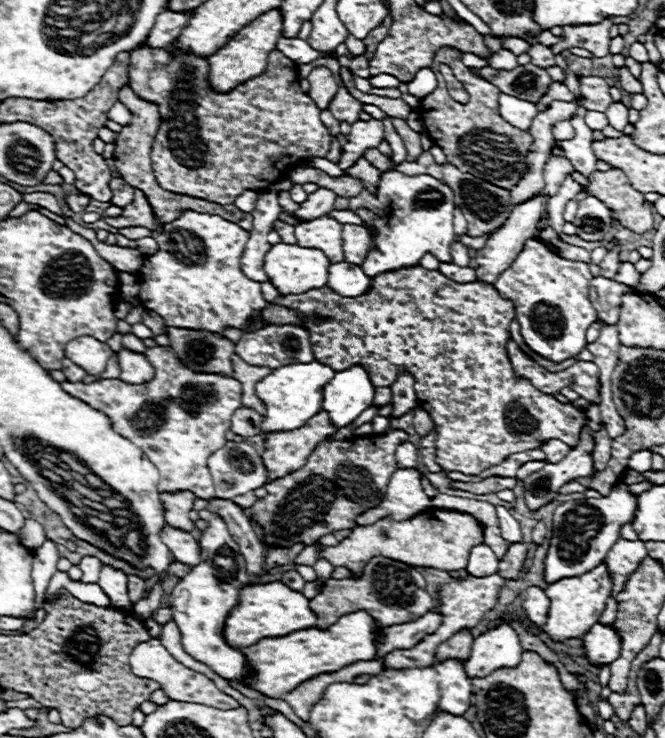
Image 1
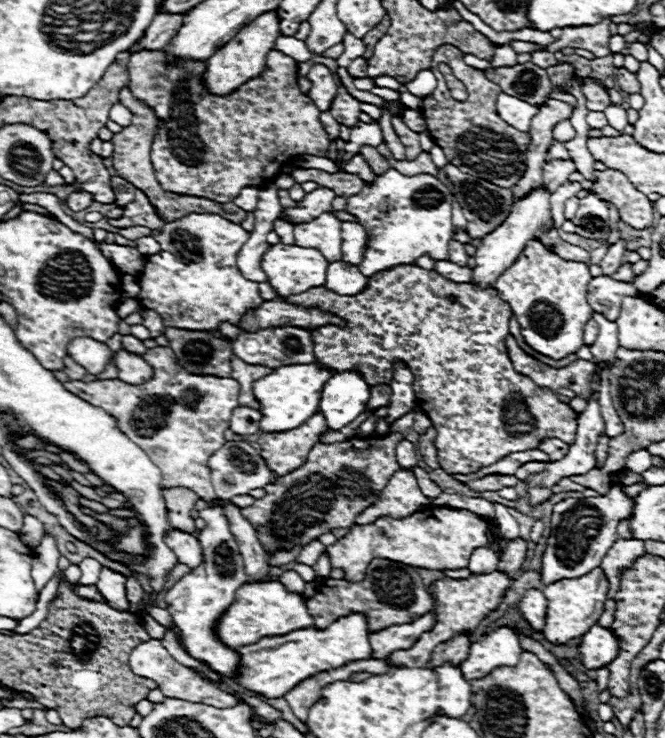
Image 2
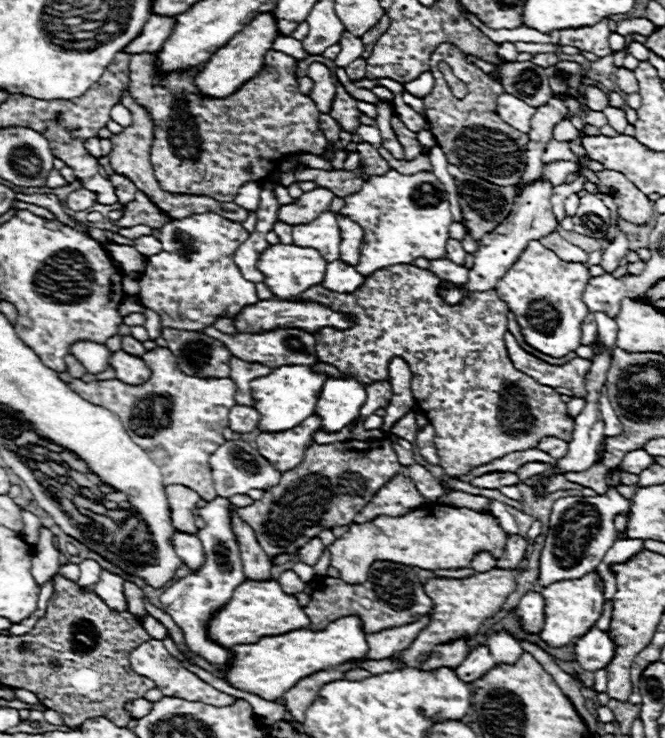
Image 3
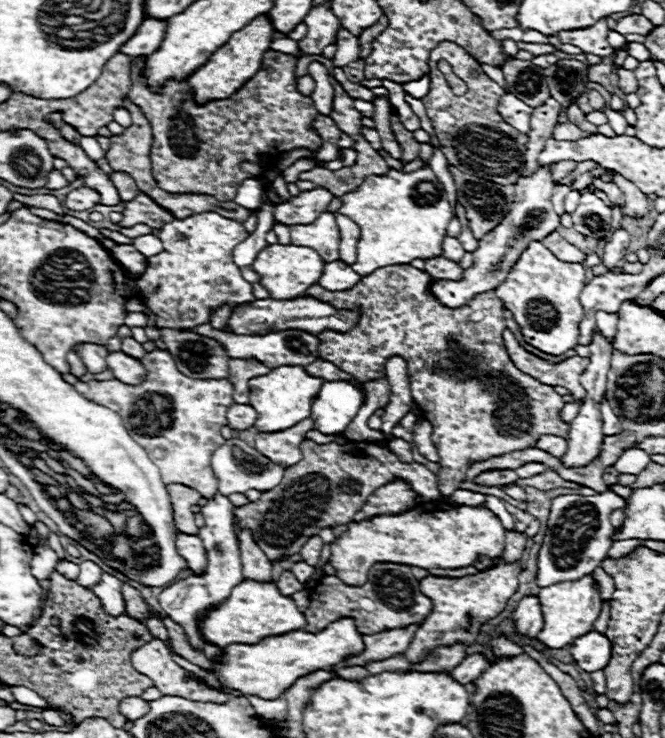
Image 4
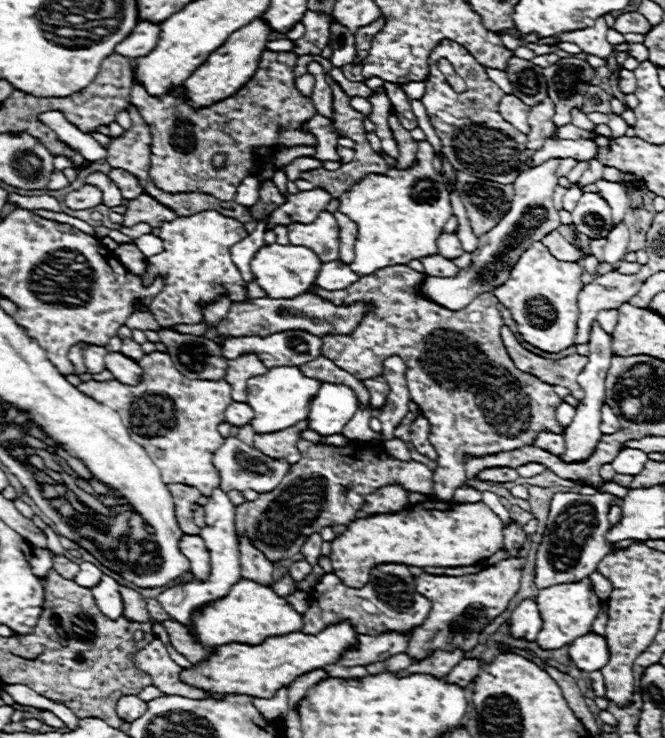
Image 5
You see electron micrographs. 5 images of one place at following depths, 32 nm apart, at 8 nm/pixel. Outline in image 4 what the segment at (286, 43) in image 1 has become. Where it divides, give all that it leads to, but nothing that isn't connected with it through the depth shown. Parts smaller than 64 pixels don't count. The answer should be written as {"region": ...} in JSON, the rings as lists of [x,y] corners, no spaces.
{"region":[[[278,38],[278,40],[272,40],[272,42],[270,42],[270,50],[276,50],[276,52],[284,52],[284,54],[294,54],[294,56],[300,56],[300,52],[298,52],[298,46],[296,46],[296,40],[290,40],[290,38]]]}

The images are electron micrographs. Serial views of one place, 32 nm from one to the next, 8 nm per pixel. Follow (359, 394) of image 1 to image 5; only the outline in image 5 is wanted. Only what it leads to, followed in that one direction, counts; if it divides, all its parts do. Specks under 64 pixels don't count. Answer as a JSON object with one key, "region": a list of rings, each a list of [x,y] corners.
{"region":[[[322,384],[312,398],[308,414],[308,430],[318,432],[320,436],[338,434],[344,424],[356,414],[358,402],[350,388],[342,384]]]}

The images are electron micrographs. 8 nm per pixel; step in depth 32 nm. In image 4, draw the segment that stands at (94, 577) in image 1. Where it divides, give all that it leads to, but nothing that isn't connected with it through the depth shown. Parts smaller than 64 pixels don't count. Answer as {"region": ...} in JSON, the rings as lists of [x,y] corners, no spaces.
{"region":[[[82,562],[76,582],[80,582],[80,586],[84,588],[92,588],[96,582],[100,582],[100,576],[102,576],[102,570],[94,562]]]}

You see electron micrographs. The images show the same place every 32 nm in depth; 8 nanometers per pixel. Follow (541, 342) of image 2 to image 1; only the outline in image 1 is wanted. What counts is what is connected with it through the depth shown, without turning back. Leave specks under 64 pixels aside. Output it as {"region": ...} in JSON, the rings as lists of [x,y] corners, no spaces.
{"region":[[[530,238],[516,260],[494,282],[502,298],[514,304],[516,320],[522,328],[524,342],[540,356],[562,362],[586,346],[586,328],[596,320],[596,310],[588,300],[592,274],[586,262],[564,260],[548,250],[540,240]]]}

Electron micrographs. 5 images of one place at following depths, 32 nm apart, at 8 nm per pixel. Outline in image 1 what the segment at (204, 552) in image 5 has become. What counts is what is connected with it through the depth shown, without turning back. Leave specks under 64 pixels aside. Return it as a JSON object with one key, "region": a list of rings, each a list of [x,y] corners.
{"region":[[[166,526],[162,530],[162,542],[170,548],[170,552],[178,562],[188,564],[190,568],[200,562],[200,546],[190,532]]]}

